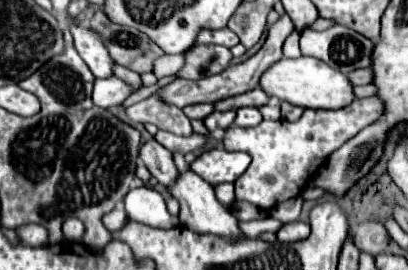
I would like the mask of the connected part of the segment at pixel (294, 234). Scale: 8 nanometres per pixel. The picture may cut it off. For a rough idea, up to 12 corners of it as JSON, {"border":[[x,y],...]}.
{"border":[[286,223],[276,235],[282,243],[296,243],[310,235],[310,225]]}

